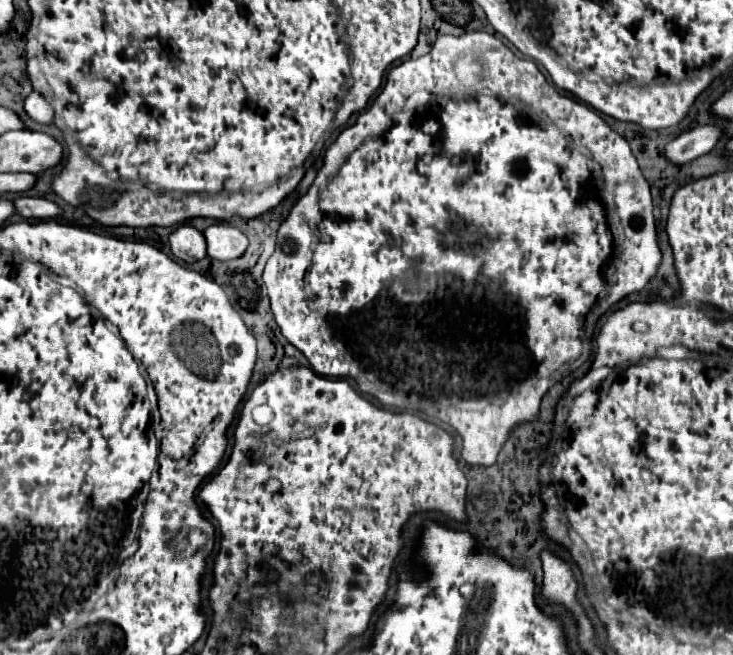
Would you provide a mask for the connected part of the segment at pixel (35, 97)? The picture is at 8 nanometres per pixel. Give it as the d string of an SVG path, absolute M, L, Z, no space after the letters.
M35 90L25 98L25 110L31 118L35 118L41 124L49 124L53 120L53 106L45 100L43 94Z

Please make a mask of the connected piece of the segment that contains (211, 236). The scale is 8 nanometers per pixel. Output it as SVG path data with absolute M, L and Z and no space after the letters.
M213 224L205 230L207 254L215 260L233 260L239 258L247 246L249 238L231 224Z

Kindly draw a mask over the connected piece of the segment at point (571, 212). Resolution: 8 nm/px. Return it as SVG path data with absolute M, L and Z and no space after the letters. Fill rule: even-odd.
M473 32L473 34L463 34L459 38L439 36L429 54L417 60L405 60L403 64L393 66L389 70L387 82L379 92L379 96L373 100L371 108L367 108L357 118L357 122L351 128L343 130L339 138L327 148L323 166L319 168L315 182L311 184L307 194L303 194L295 202L289 216L283 220L277 232L277 248L273 256L267 260L263 280L267 284L271 310L277 326L281 328L281 334L305 354L309 364L319 374L333 378L341 376L353 378L357 380L357 386L363 394L377 398L387 408L417 410L453 426L463 440L461 448L463 460L469 464L491 466L497 462L497 456L505 446L505 442L509 440L509 436L513 434L513 428L517 428L517 424L533 422L539 418L539 406L548 390L593 356L595 328L600 316L621 298L641 292L657 276L659 264L661 264L661 248L657 242L649 182L643 178L639 164L629 148L629 142L617 132L613 132L592 108L565 92L557 92L545 80L545 76L541 74L541 70L535 66L533 60L517 58L499 38L487 32ZM469 74L471 74L471 94L465 92L465 82L469 82ZM415 92L433 94L433 102L425 104L423 112L411 112L411 116L407 114L401 116L405 104ZM601 180L615 198L617 214L621 216L623 226L627 230L625 240L615 240L609 230L607 212L603 208L603 202L599 200L599 192L595 192ZM417 246L429 246L425 250L435 254L421 256L417 254ZM375 300L393 300L393 312L363 312ZM323 320L329 320L329 324L335 326L361 324L373 328L323 328L321 326L325 324Z

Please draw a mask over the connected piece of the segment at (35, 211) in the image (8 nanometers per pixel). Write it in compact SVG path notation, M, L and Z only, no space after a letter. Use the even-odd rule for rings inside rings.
M19 198L15 202L15 208L17 208L17 214L25 216L25 218L35 218L35 220L59 220L63 218L63 210L51 202L51 200L45 200L45 198Z

